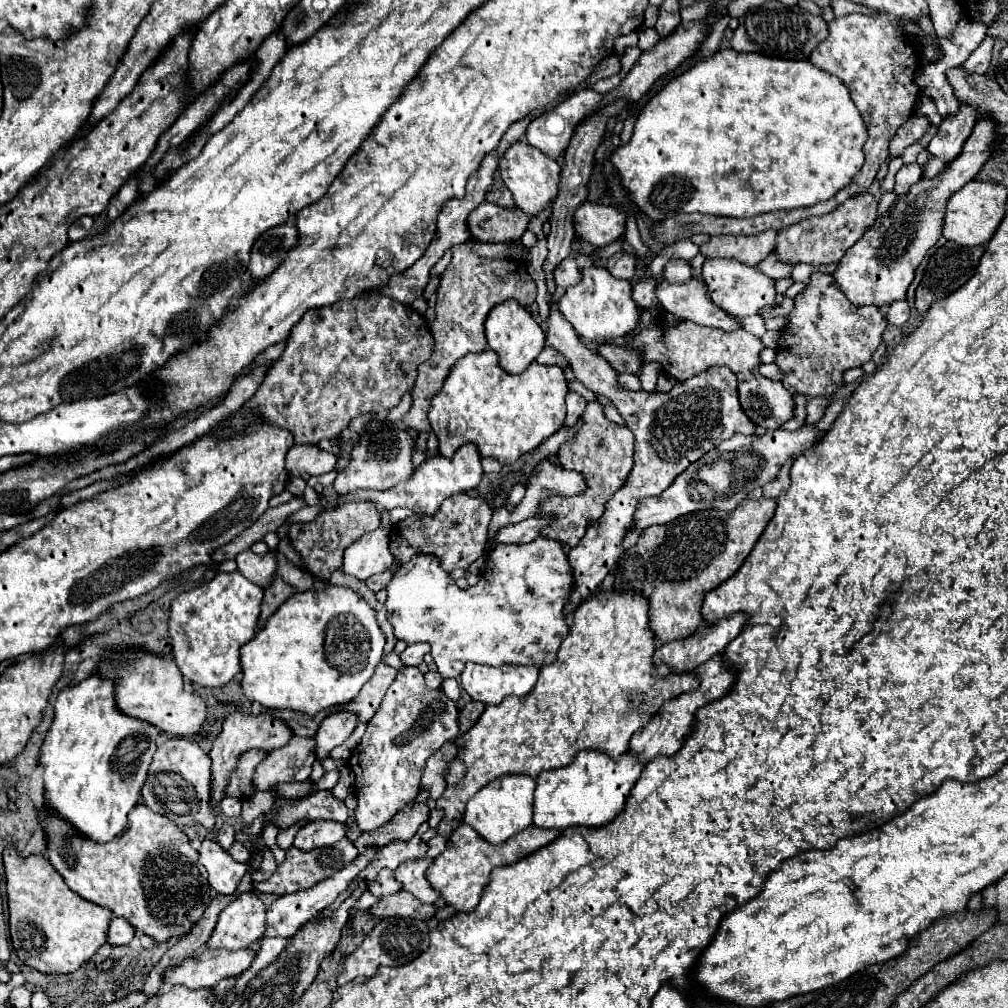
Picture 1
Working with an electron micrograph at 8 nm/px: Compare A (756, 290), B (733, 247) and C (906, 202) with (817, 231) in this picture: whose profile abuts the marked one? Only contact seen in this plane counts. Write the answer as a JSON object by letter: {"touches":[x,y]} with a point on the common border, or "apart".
{"A":"apart","B":{"touches":[775,241]},"C":{"touches":[857,240]}}

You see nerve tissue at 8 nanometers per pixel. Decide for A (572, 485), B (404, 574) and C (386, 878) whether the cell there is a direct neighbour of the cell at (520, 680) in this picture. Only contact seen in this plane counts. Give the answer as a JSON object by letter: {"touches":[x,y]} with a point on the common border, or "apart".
{"A":"apart","B":{"touches":[495,666]},"C":"apart"}

